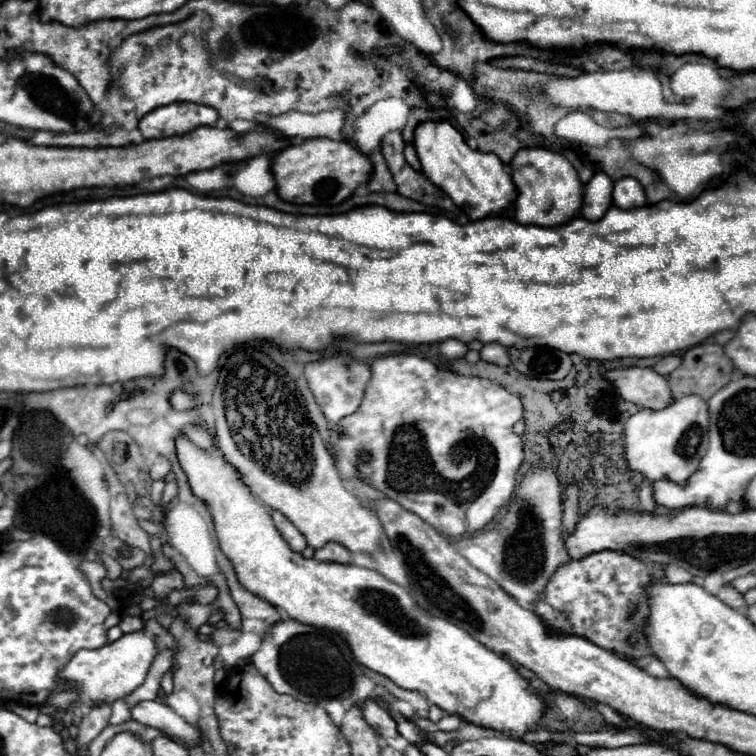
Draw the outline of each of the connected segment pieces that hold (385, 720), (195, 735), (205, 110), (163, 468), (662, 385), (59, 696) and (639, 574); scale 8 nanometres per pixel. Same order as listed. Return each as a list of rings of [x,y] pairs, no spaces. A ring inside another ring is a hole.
[[[366,701],[362,707],[364,719],[384,737],[400,737],[400,733],[396,733],[396,721],[392,721],[392,715],[388,713],[388,709],[384,709],[380,703],[376,701]]]
[[[142,701],[134,707],[130,707],[130,715],[138,723],[148,725],[148,727],[156,727],[164,735],[178,737],[178,739],[186,741],[188,745],[196,745],[200,741],[200,731],[160,701]]]
[[[172,103],[160,109],[154,109],[140,119],[140,131],[146,139],[174,137],[192,133],[200,125],[216,125],[218,113],[208,105],[196,103]]]
[[[158,457],[158,459],[154,461],[154,465],[150,467],[150,479],[152,479],[152,481],[164,479],[168,473],[170,473],[170,463],[168,463],[166,457]]]
[[[610,369],[604,373],[604,379],[616,387],[620,397],[638,403],[644,409],[662,409],[672,401],[666,377],[652,369]]]
[[[146,631],[126,633],[120,639],[102,645],[100,649],[82,649],[60,671],[60,677],[64,681],[76,681],[82,685],[80,693],[56,691],[56,693],[52,693],[48,703],[52,703],[58,709],[68,709],[72,703],[80,701],[82,695],[88,695],[94,703],[104,703],[108,699],[120,699],[144,683],[146,673],[148,673],[148,669],[158,653],[160,653],[160,649],[158,649],[154,637],[146,635]]]
[[[604,549],[560,565],[546,583],[542,595],[534,599],[534,613],[544,621],[548,633],[552,635],[578,635],[598,647],[622,653],[628,659],[640,659],[652,655],[644,635],[648,617],[646,587],[650,583],[652,573],[648,571],[646,561],[628,553]],[[630,635],[638,637],[638,645],[634,649],[628,647]]]

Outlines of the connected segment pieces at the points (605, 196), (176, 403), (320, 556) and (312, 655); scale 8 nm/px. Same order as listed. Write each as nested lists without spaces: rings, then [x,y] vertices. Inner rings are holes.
[[[598,171],[586,185],[584,189],[584,203],[582,203],[582,217],[586,217],[588,221],[598,221],[600,217],[604,217],[604,213],[610,209],[612,205],[612,179]]]
[[[176,389],[176,393],[172,393],[172,397],[168,401],[180,413],[188,413],[188,411],[196,409],[196,401],[192,401],[192,397],[188,397],[188,393],[184,393],[184,389]]]
[[[326,543],[324,547],[314,551],[318,561],[336,561],[336,563],[352,563],[352,553],[344,549],[340,543]]]
[[[294,619],[272,625],[262,641],[262,647],[252,655],[252,663],[278,693],[286,693],[298,699],[300,691],[302,695],[308,695],[316,701],[346,697],[346,693],[352,689],[354,671],[358,669],[358,663],[354,661],[352,651],[342,635],[304,625]]]

